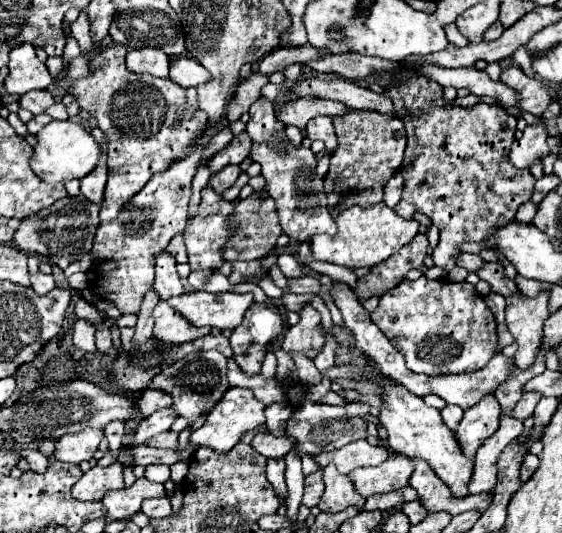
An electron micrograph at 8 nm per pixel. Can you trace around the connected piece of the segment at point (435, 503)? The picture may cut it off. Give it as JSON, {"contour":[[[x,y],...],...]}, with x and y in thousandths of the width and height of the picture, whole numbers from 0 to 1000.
{"contour":[[[735,863],[735,893],[728,901],[728,908],[742,919],[749,946],[763,957],[763,961],[781,961],[792,957],[802,968],[824,964],[831,957],[867,957],[867,949],[874,946],[874,927],[859,923],[859,927],[845,927],[845,931],[831,931],[831,934],[806,934],[799,916],[770,889],[770,882],[763,878],[760,867],[753,863]]]}

